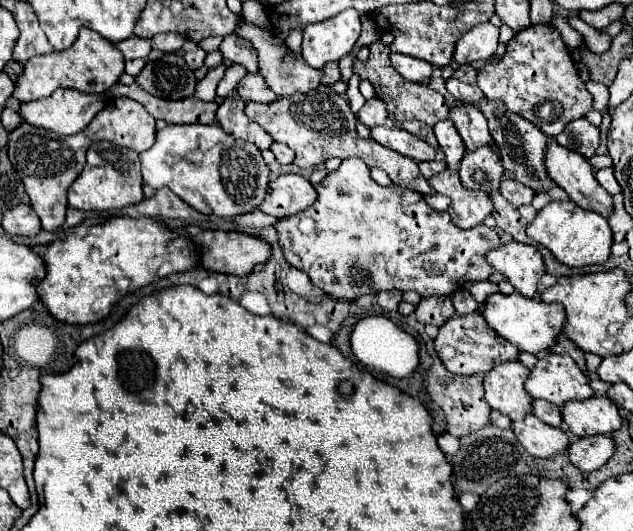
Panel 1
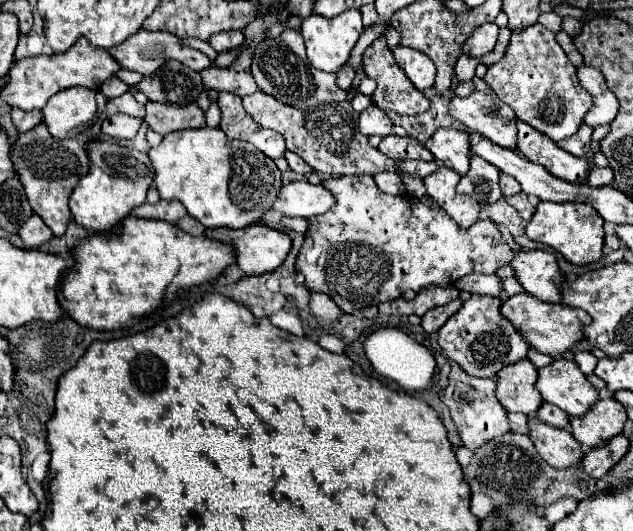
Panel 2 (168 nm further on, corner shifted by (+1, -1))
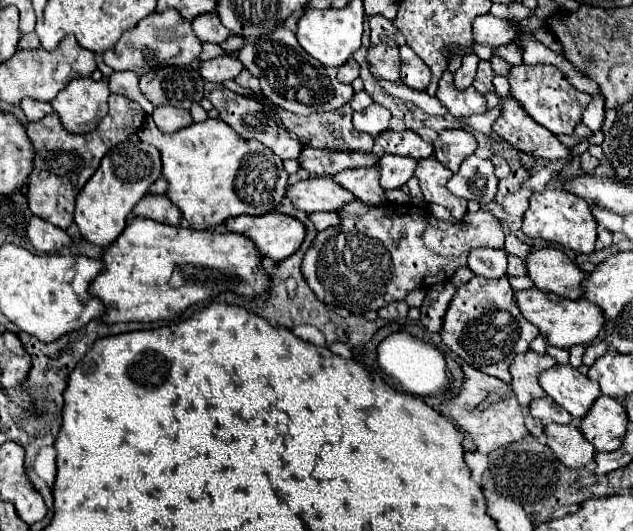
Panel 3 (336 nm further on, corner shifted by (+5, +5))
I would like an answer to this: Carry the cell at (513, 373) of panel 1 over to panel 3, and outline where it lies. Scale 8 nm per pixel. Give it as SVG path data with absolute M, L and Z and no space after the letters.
M531 350L513 358L513 364L509 366L509 372L513 376L511 390L523 408L527 408L531 404L531 400L545 396L537 378L543 370L551 368L553 364L555 364L555 360L549 354L539 356Z

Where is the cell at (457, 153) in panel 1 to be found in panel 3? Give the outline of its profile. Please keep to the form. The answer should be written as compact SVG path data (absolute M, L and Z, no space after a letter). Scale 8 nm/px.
M445 128L439 132L437 140L433 142L433 148L435 148L435 158L449 170L457 172L461 162L475 152L477 140L471 132L463 128Z

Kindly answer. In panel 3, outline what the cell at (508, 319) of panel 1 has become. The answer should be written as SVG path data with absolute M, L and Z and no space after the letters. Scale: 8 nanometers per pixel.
M529 288L529 290L515 292L515 302L517 302L523 318L539 328L539 334L547 340L549 346L571 348L575 344L589 344L603 326L601 308L591 304L585 298L567 300L567 298L557 298L555 294L545 294L537 288Z

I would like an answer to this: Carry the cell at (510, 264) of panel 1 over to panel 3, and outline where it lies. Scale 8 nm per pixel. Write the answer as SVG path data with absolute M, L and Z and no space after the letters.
M551 246L531 250L525 258L525 268L541 292L551 292L569 300L581 298L581 280L585 278L585 272L579 270L561 250Z

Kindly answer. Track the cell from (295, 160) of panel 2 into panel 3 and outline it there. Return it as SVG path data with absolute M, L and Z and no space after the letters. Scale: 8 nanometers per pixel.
M303 148L297 162L311 174L317 176L335 176L341 170L371 166L379 160L379 156L371 154L343 154L335 150L319 150L319 148Z

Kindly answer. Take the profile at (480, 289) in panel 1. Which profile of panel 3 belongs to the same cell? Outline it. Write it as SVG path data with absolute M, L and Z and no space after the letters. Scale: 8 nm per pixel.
M473 250L469 268L481 278L507 276L507 254L503 250Z

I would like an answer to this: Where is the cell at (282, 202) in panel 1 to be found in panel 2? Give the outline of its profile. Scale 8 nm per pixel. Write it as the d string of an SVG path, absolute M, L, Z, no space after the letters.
M307 180L291 182L281 188L273 208L283 216L293 218L311 218L331 210L335 204L335 196L325 186L313 186Z

